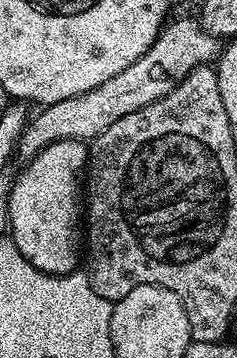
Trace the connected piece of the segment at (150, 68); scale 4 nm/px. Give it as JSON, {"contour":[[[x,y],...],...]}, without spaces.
{"contour":[[[199,19],[174,20],[165,23],[154,46],[150,46],[138,62],[114,74],[114,78],[102,82],[102,86],[94,86],[94,90],[86,90],[86,94],[78,94],[74,98],[62,98],[62,102],[43,105],[37,111],[40,113],[29,119],[24,133],[20,135],[18,156],[21,156],[21,161],[31,160],[46,146],[59,140],[95,140],[102,130],[110,130],[118,118],[126,118],[126,114],[134,114],[134,110],[142,110],[142,106],[150,106],[150,102],[158,102],[158,98],[170,94],[170,90],[174,90],[193,70],[211,65],[219,57],[221,37],[211,36]]]}

